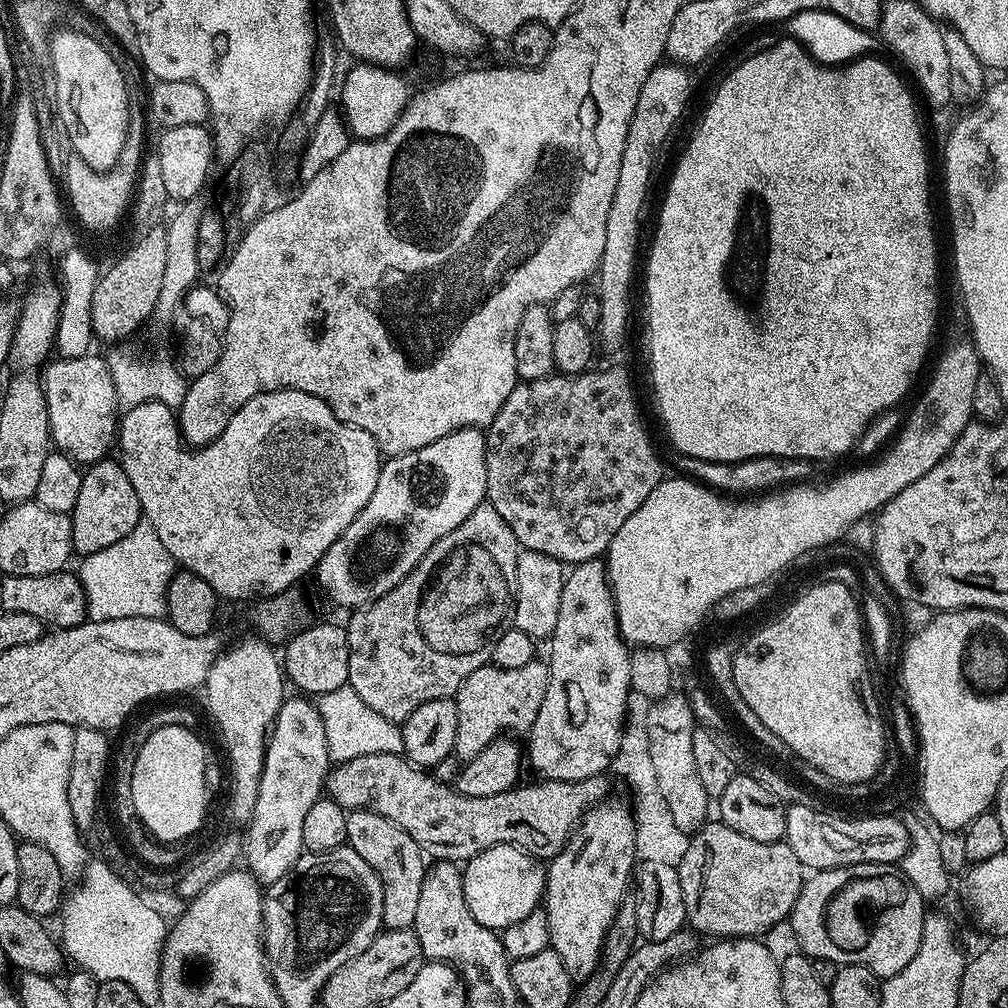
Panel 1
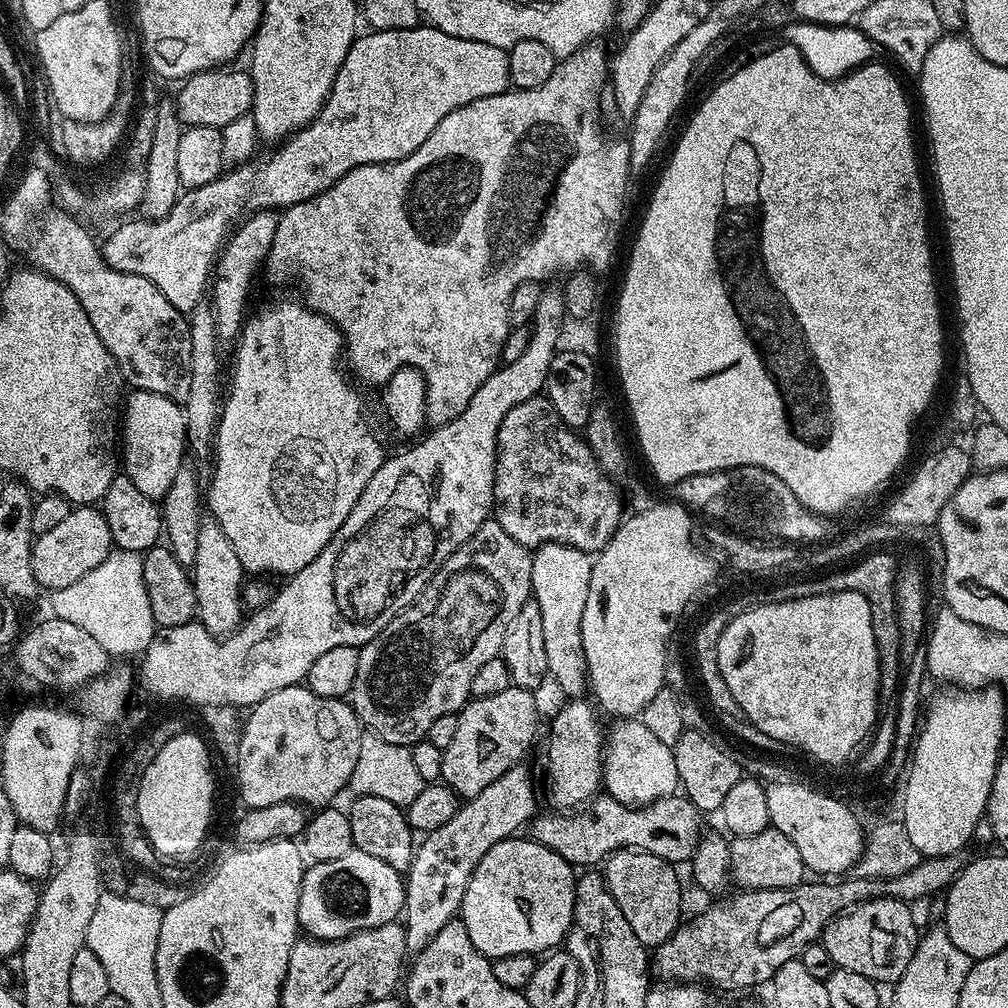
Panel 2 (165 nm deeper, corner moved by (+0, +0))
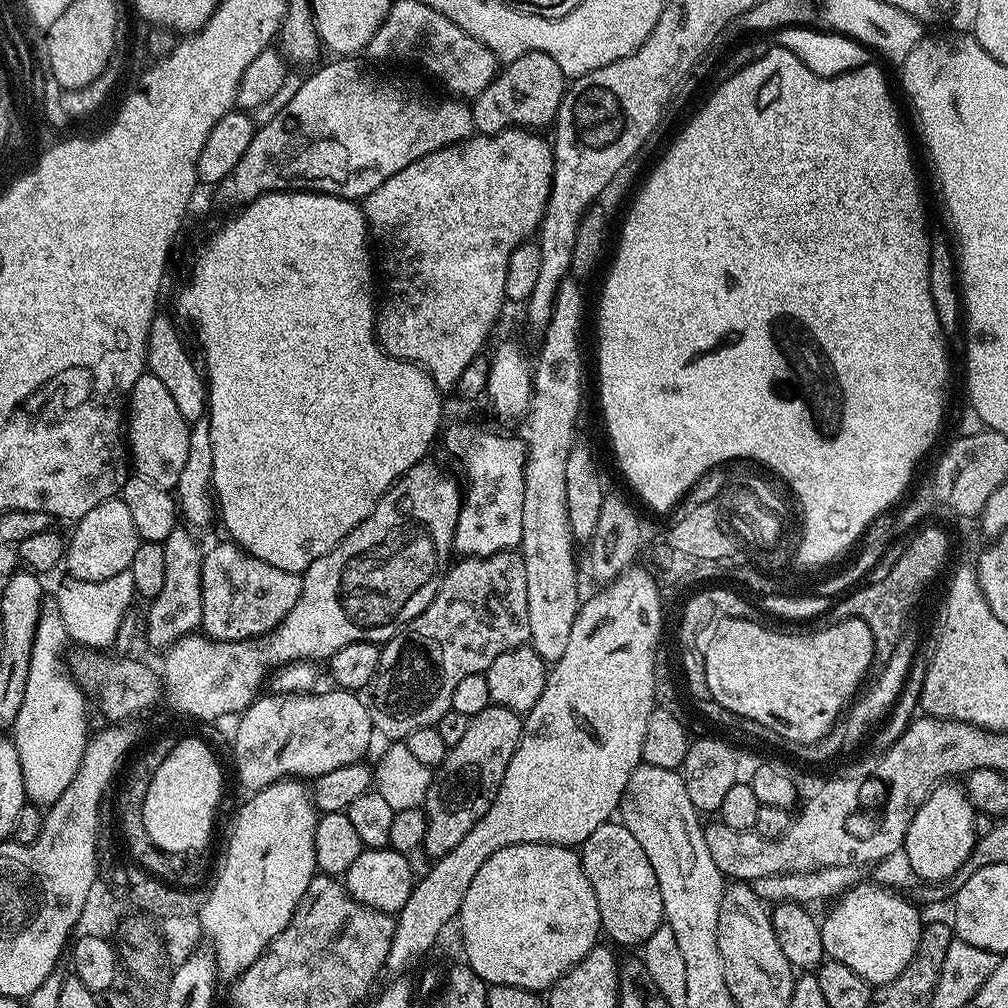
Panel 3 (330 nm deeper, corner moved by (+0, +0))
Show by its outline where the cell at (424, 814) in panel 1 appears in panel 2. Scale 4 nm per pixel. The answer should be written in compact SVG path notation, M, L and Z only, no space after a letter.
M600 794L579 810L552 815L556 816L540 814L531 821L531 839L554 850L554 854L558 854L566 863L573 866L599 865L613 852L625 848L649 852L676 866L679 865L679 860L691 861L702 835L702 827L700 828L702 814L683 794L663 796L653 804L643 806L623 804L610 795Z

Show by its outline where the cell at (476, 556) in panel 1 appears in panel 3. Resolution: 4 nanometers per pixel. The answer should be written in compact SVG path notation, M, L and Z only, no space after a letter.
M513 550L511 552L499 552L493 556L470 556L457 559L457 561L457 564L455 561L445 572L442 582L430 602L430 606L426 606L426 610L422 610L422 614L418 614L418 618L414 618L407 626L401 628L398 634L394 634L389 640L384 641L378 658L378 670L374 670L374 678L362 689L366 714L370 714L373 729L379 735L381 732L386 738L385 741L403 742L414 730L434 728L447 712L452 711L454 689L458 687L458 682L462 682L462 678L479 672L487 673L490 662L494 662L494 658L498 658L498 654L525 647L529 643L530 614L526 610L526 566L524 565L523 555L519 551Z

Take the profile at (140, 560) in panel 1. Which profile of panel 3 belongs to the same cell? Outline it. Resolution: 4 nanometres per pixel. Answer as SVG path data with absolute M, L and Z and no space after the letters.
M129 572L114 574L114 578L106 578L102 582L82 582L71 578L64 581L56 588L56 613L68 631L69 641L84 650L108 650L116 643L118 628L122 620L130 615L128 608L132 600L137 599L134 578Z

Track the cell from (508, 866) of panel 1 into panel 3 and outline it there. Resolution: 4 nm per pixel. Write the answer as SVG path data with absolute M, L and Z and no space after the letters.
M511 844L490 854L462 898L459 924L467 967L485 985L520 986L539 993L587 958L602 936L598 898L594 898L594 886L580 864L579 851L562 844Z

